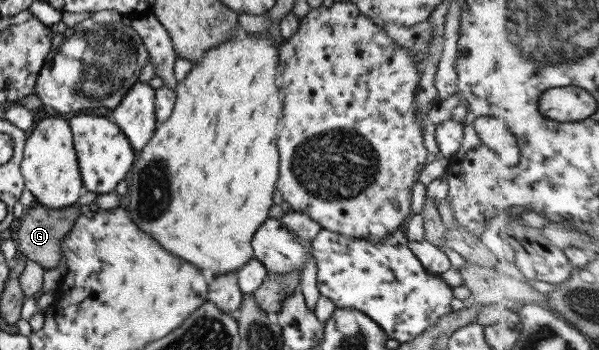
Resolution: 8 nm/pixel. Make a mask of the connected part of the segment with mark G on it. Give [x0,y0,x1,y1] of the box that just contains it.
[17,204,80,269]

